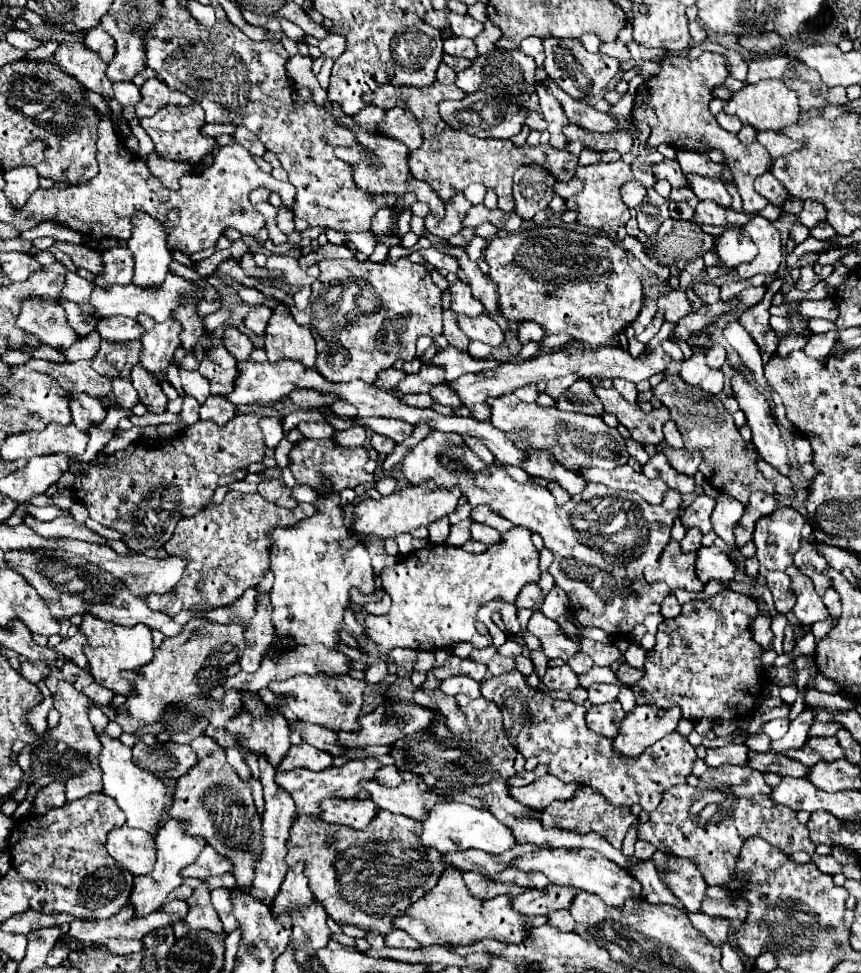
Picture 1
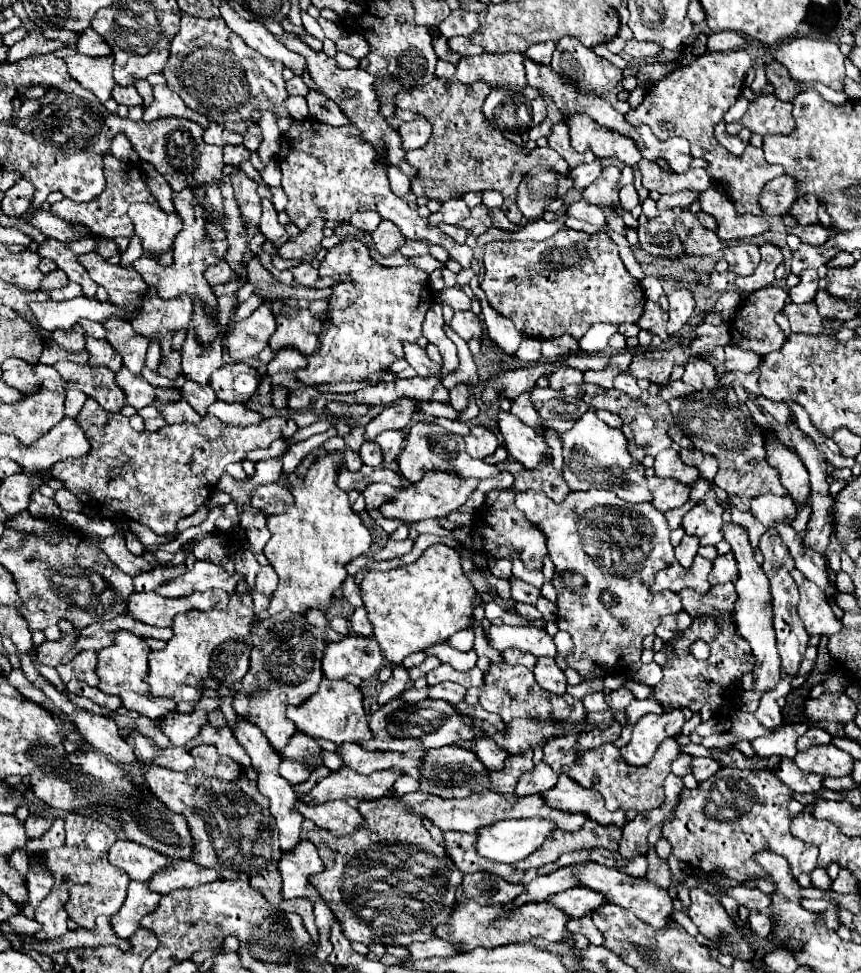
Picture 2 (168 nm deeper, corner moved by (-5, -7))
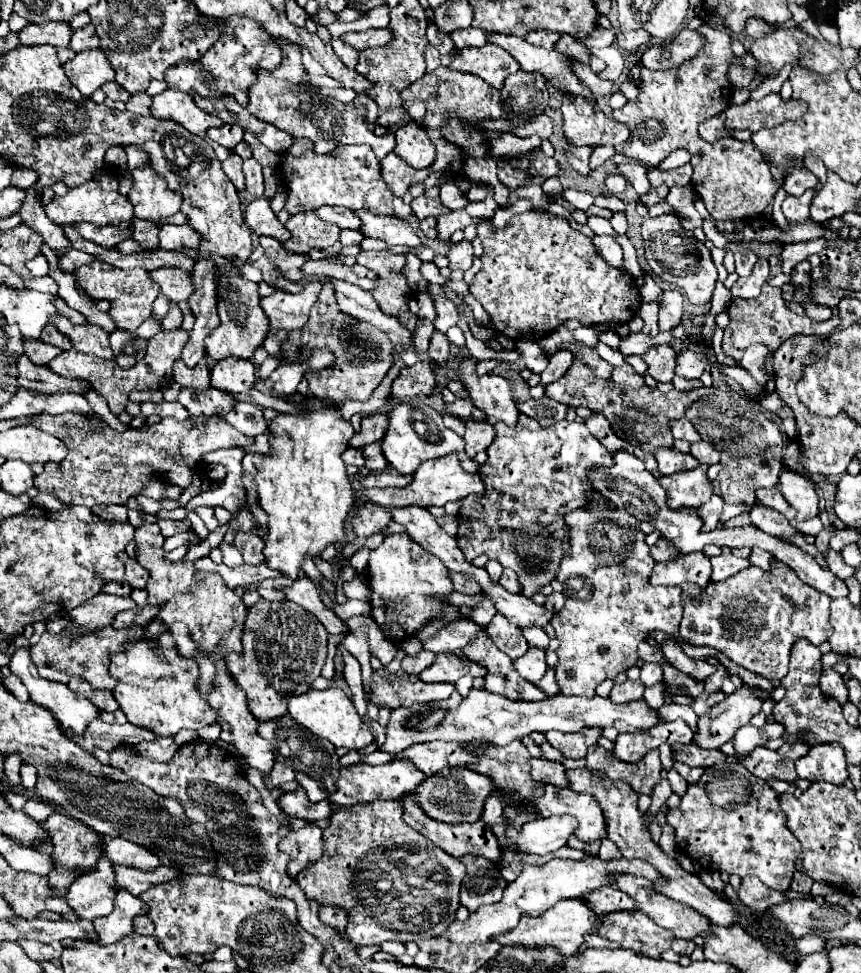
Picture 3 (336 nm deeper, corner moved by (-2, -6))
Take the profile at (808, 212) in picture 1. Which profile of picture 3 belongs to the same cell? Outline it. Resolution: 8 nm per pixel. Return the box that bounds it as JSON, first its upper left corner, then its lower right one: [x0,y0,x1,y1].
[782,190,814,222]

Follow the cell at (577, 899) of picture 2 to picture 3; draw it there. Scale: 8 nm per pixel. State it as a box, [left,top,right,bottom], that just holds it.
[584,886,634,916]

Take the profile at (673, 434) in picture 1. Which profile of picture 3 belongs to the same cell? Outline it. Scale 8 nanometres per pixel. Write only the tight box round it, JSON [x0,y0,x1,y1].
[669,418,700,443]

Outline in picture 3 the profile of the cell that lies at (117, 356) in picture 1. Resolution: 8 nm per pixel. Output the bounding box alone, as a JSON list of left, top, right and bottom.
[52,316,114,360]

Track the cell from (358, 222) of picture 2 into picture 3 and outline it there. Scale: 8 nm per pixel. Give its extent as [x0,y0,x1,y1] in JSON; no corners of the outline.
[316,206,362,230]

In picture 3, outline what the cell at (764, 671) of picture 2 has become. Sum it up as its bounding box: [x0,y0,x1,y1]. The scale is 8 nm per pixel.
[694,684,764,748]

